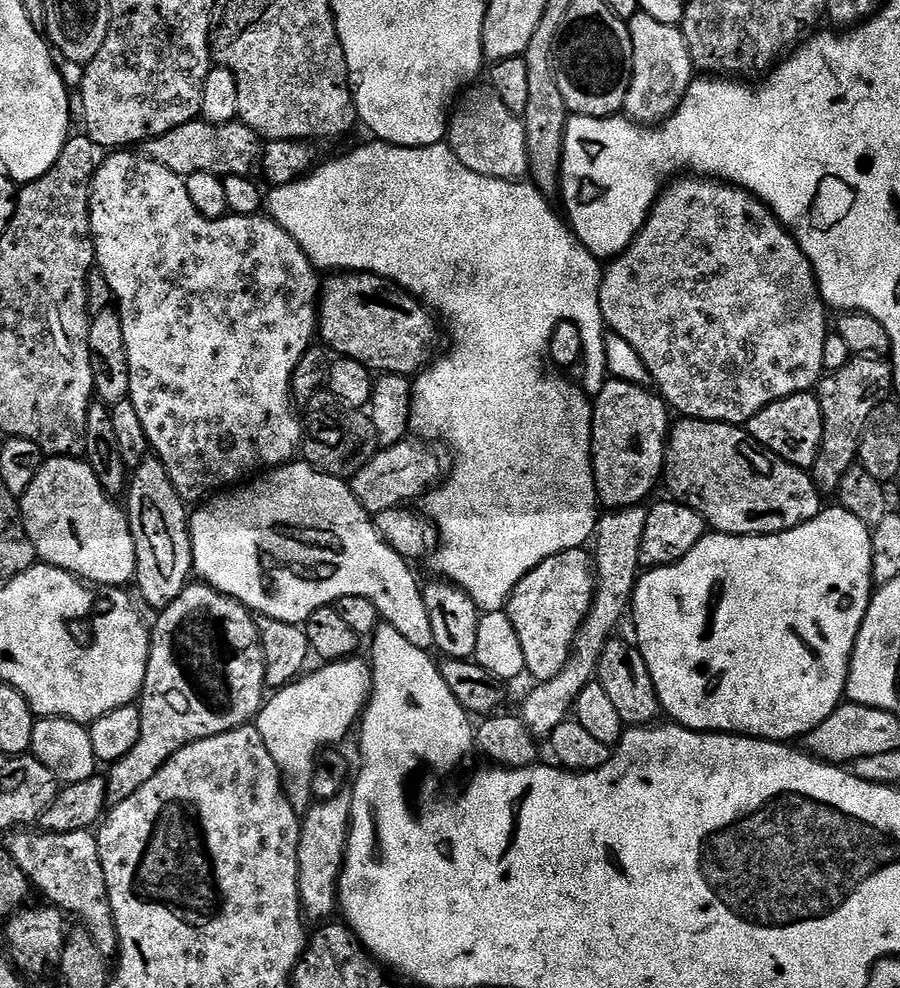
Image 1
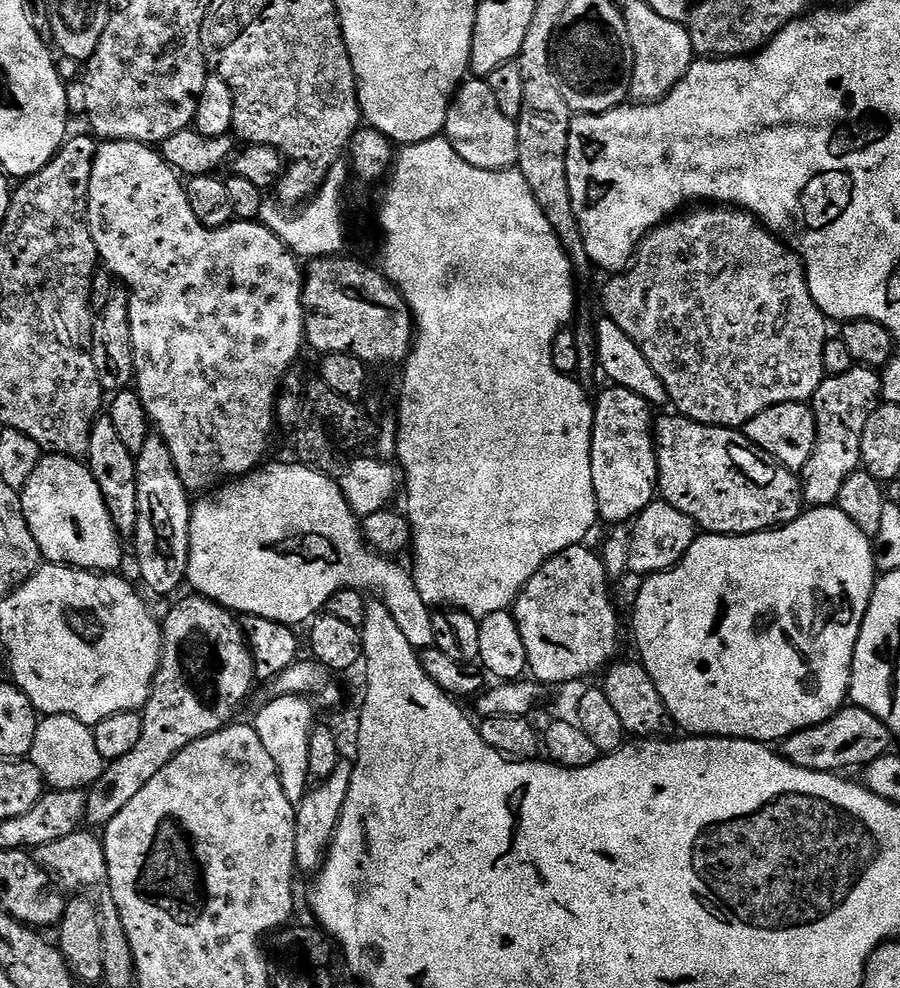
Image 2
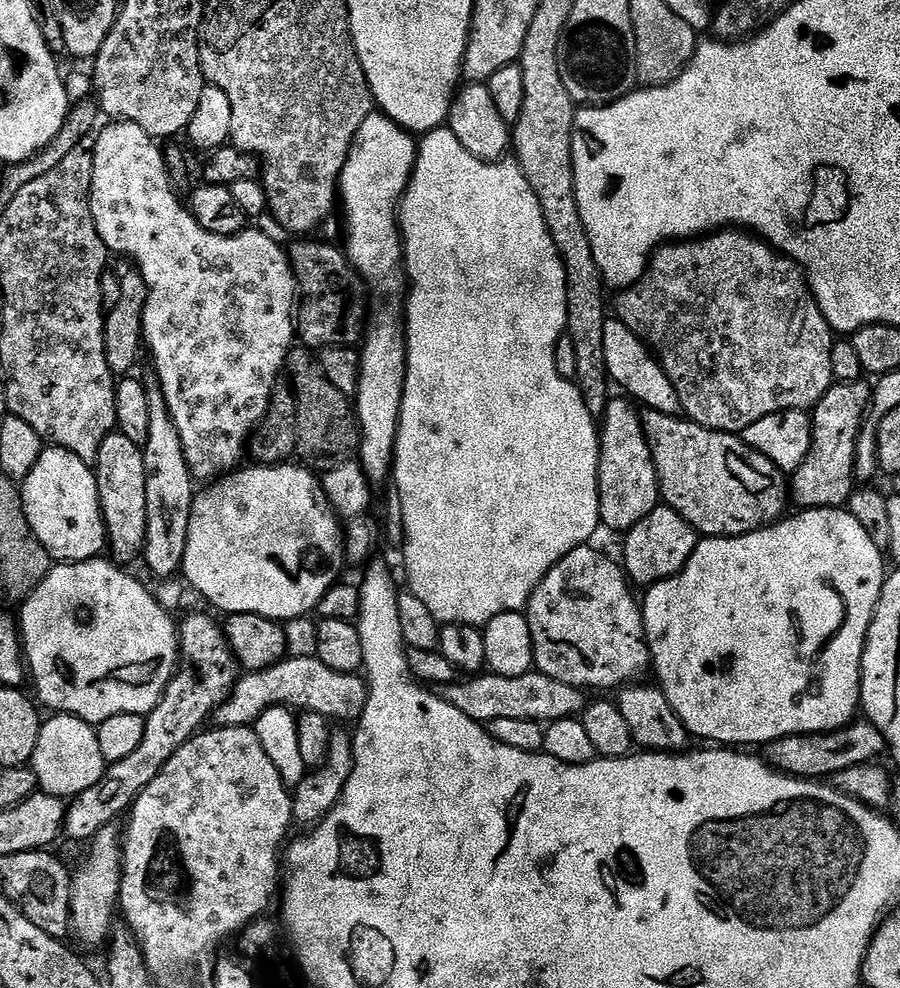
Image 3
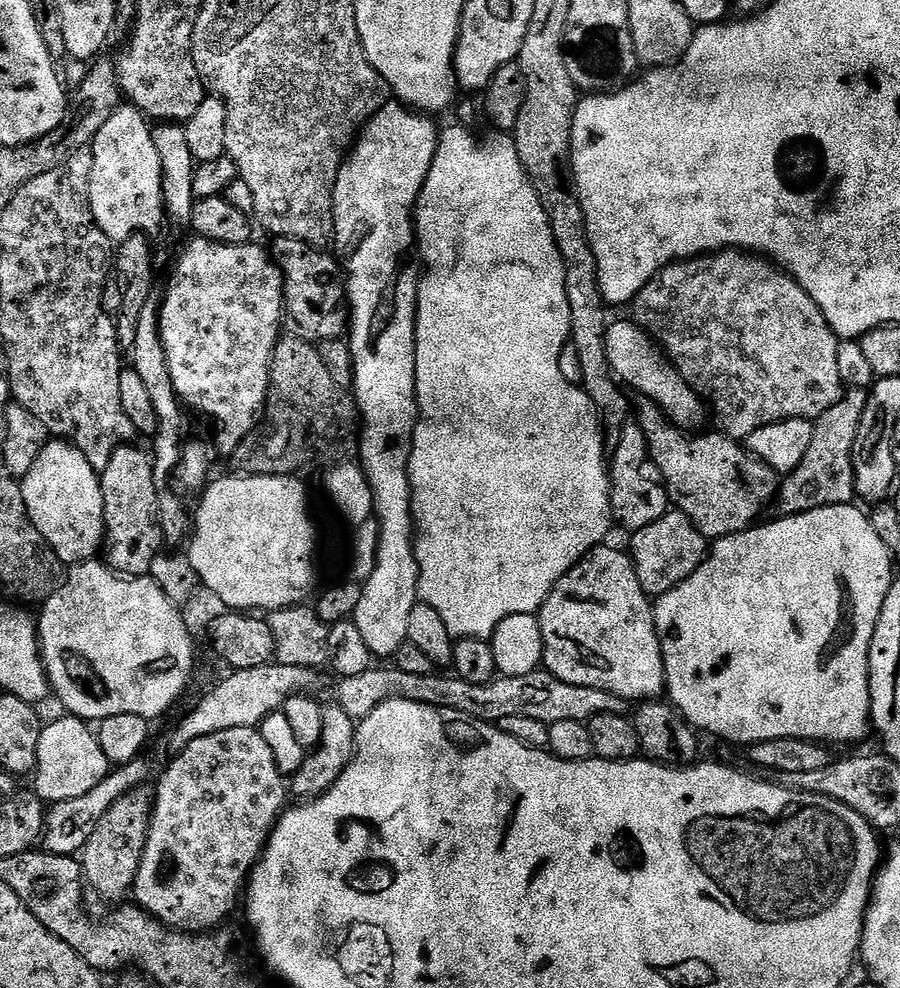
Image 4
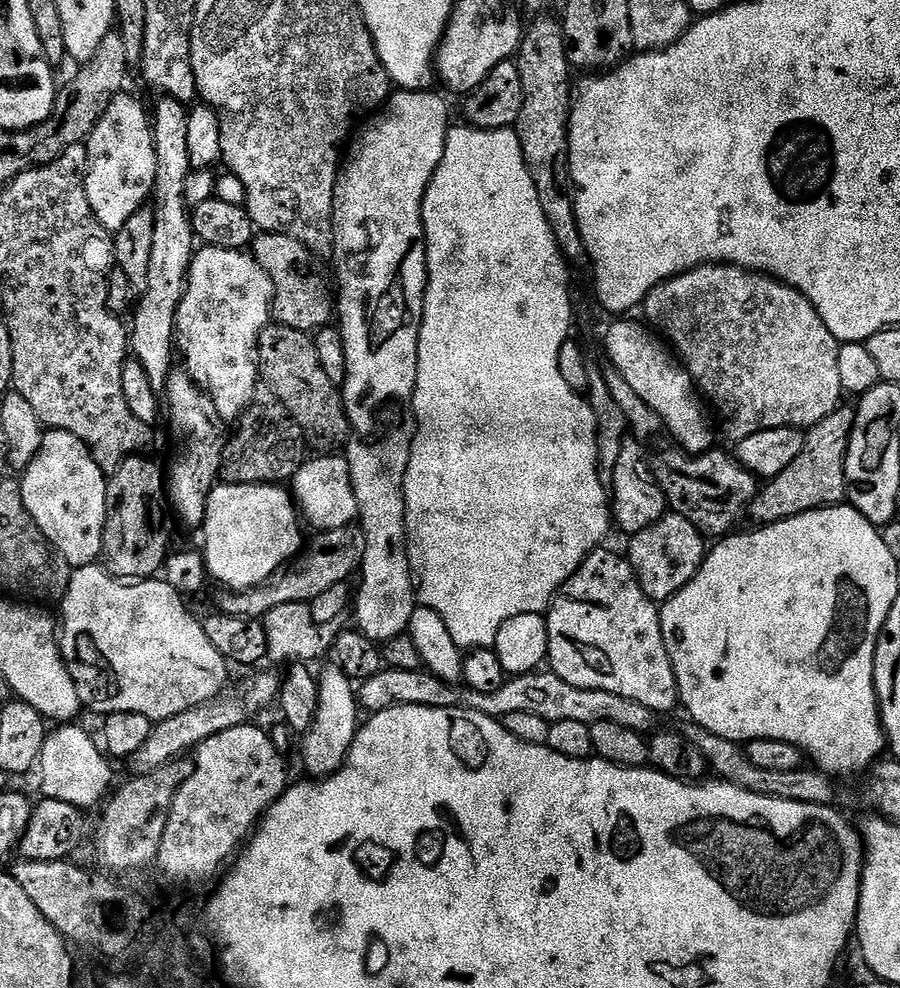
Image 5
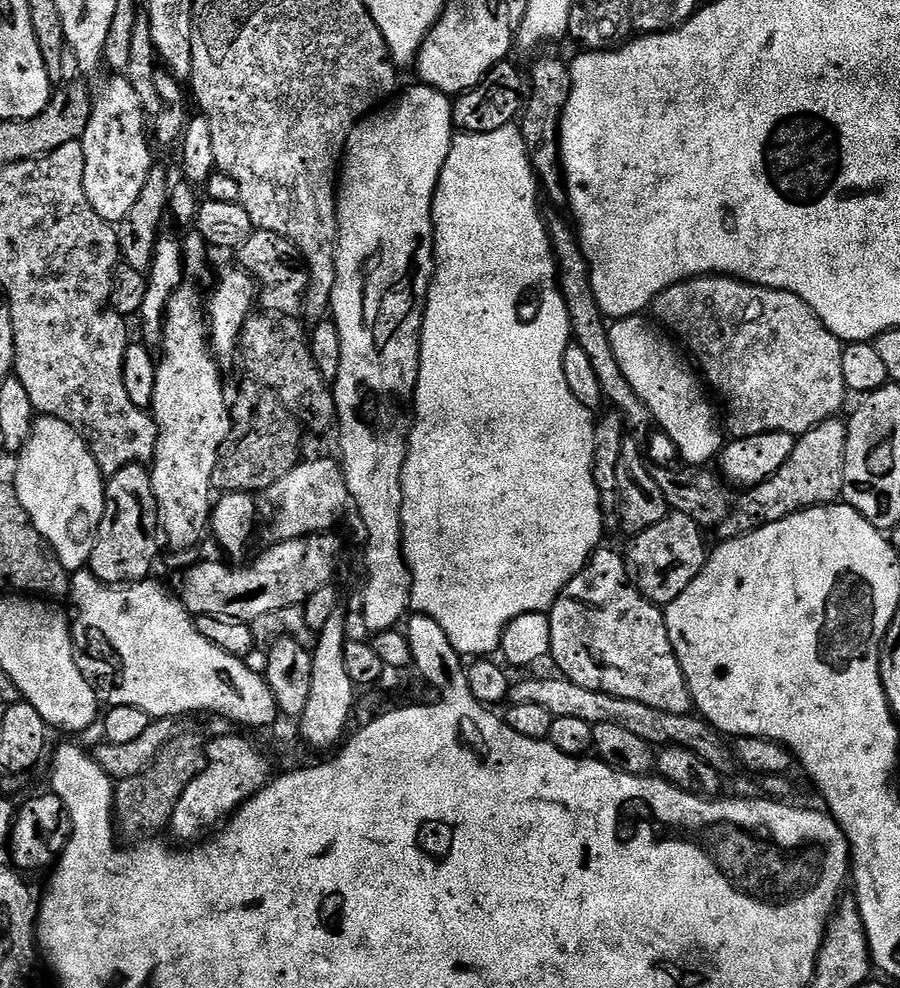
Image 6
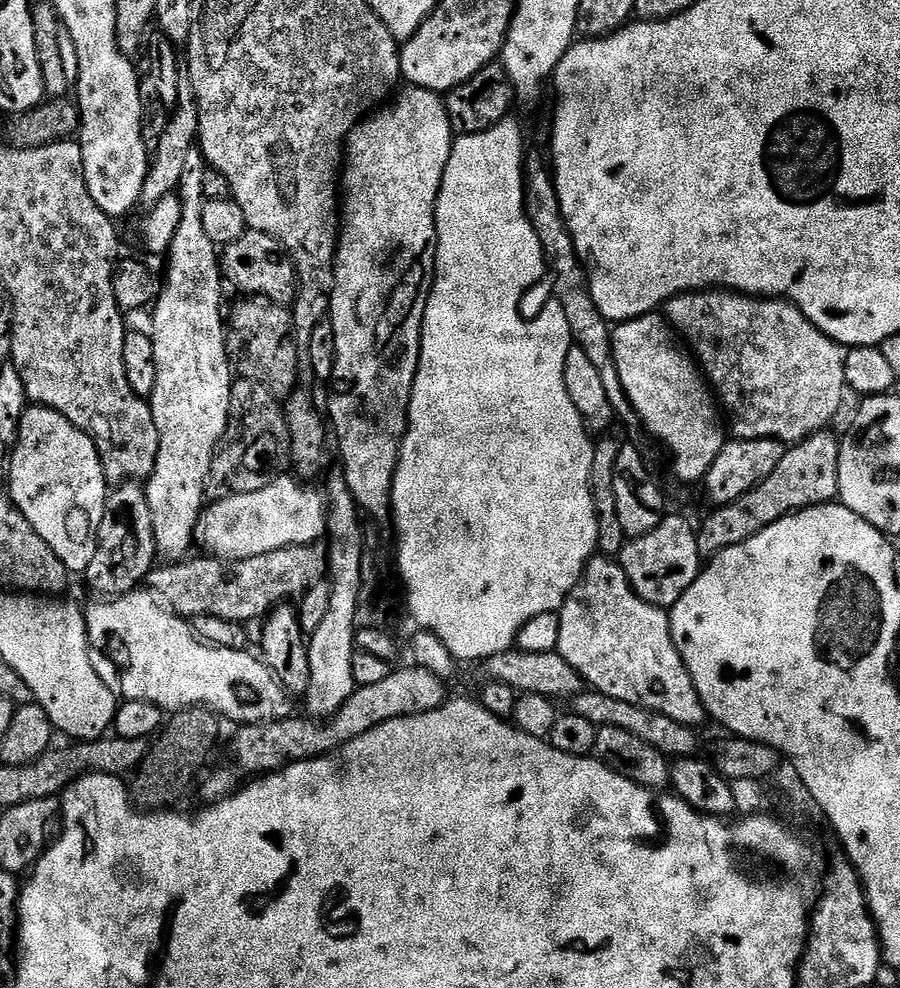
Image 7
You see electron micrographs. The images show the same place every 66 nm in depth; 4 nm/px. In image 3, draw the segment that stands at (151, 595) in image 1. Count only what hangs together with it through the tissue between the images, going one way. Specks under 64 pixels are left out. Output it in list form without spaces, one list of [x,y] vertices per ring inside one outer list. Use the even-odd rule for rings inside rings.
[[[152,382],[147,385],[148,390],[148,397],[150,398],[150,438],[145,442],[143,447],[144,456],[145,456],[145,468],[146,468],[146,502],[148,503],[148,540],[147,544],[144,547],[142,560],[148,563],[148,568],[150,571],[153,572],[156,576],[168,576],[164,578],[172,578],[170,576],[174,575],[181,571],[183,562],[184,562],[184,555],[186,554],[186,546],[187,546],[187,530],[190,526],[190,516],[191,516],[191,508],[192,508],[192,501],[194,497],[194,481],[192,476],[188,472],[188,463],[186,462],[186,454],[182,450],[182,438],[178,438],[178,430],[174,426],[174,422],[170,418],[170,410],[166,406],[166,398],[162,394],[162,390],[160,389],[160,385]]]

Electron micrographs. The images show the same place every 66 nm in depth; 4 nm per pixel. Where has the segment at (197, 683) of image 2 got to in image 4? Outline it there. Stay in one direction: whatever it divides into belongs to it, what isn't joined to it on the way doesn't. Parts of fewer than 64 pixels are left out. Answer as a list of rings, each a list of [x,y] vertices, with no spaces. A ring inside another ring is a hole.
[[[137,758],[128,764],[121,764],[113,767],[108,776],[94,790],[82,794],[82,798],[70,798],[69,800],[57,800],[47,809],[44,818],[44,834],[42,837],[42,848],[45,852],[53,852],[59,856],[76,856],[84,851],[86,842],[90,834],[94,834],[94,826],[102,822],[106,810],[118,802],[130,790],[143,788],[149,783],[148,775],[152,772],[150,765],[144,761],[144,758]]]

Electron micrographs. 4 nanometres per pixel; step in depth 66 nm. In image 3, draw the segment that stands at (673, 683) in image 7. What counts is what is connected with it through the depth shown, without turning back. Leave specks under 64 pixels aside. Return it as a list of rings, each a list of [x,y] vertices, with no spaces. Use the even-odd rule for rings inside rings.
[[[591,543],[570,550],[544,576],[544,581],[528,600],[526,615],[534,642],[535,671],[558,682],[566,682],[581,690],[588,688],[619,689],[649,675],[652,655],[648,653],[648,639],[644,637],[644,610],[635,596],[628,573],[604,552],[592,548]]]

